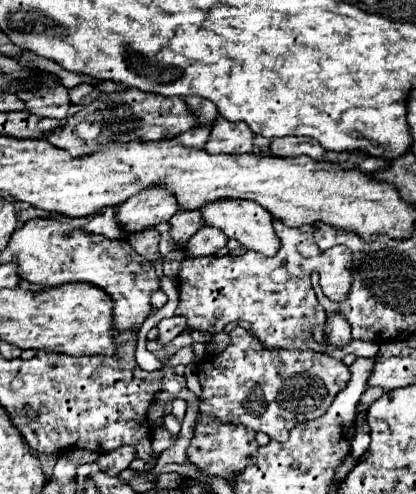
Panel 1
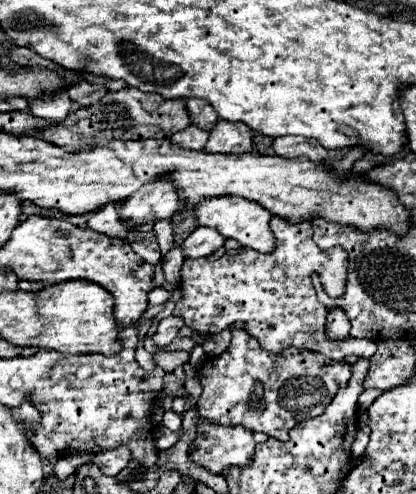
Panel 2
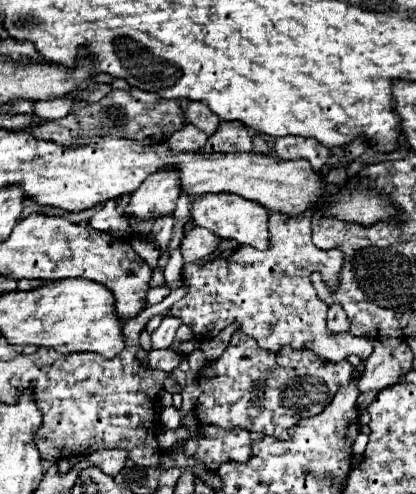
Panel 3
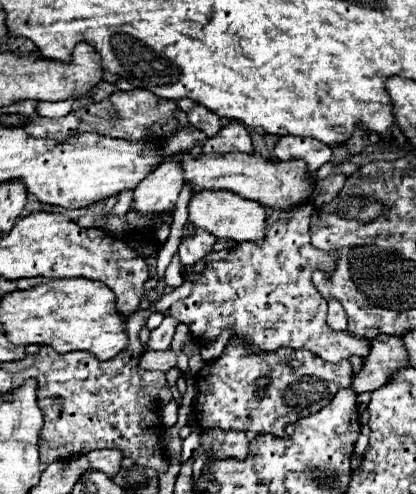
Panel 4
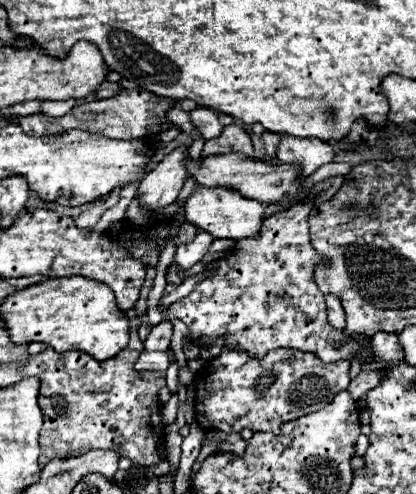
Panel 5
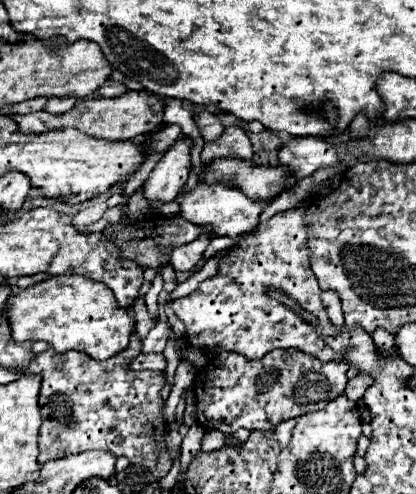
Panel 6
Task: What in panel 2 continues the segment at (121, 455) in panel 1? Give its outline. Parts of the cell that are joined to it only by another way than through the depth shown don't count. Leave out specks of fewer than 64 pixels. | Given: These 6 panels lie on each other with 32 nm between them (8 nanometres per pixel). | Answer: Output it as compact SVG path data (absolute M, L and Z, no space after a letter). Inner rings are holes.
M124 446L114 448L114 450L102 450L102 452L94 454L90 462L96 464L104 474L116 476L116 474L118 474L120 470L124 470L126 464L130 462L130 452L128 452L128 448L124 448Z

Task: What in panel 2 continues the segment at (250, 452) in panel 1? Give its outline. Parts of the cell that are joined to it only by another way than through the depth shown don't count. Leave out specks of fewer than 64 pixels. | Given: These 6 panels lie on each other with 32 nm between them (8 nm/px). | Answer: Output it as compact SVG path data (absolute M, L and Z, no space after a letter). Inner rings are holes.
M206 420L198 422L194 440L196 450L190 454L194 462L212 474L220 474L224 466L244 466L252 462L252 432L240 426L218 426Z

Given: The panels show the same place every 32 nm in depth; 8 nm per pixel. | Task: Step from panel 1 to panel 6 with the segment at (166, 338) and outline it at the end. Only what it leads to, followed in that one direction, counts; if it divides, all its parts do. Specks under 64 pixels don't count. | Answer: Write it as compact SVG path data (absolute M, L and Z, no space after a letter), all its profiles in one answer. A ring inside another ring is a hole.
M158 320L156 326L148 332L148 336L142 340L142 354L160 354L166 346L166 338L170 332L170 324L164 320Z

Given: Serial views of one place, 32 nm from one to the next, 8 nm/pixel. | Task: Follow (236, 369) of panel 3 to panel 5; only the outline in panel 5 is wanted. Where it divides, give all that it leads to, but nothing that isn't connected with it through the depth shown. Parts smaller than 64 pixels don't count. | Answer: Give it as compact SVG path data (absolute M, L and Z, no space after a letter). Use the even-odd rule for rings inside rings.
M224 348L220 356L208 360L194 378L194 390L196 390L196 420L204 430L220 430L220 432L238 432L242 428L248 428L252 432L280 432L280 424L288 420L296 420L300 416L306 416L310 412L322 410L328 402L334 400L334 396L348 386L348 360L324 364L318 356L312 356L308 352L300 350L272 350L264 358L248 358L246 352L240 350L228 350Z

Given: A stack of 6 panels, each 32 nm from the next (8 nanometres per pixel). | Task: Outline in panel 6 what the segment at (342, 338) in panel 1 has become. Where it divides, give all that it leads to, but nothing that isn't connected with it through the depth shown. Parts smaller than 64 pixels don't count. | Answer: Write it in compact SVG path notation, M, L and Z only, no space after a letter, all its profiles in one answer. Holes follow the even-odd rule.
M326 290L326 292L322 292L320 298L322 298L322 304L324 304L324 310L330 316L330 322L334 326L344 324L344 314L342 314L342 308L340 308L340 298L336 296L336 292L334 290Z

